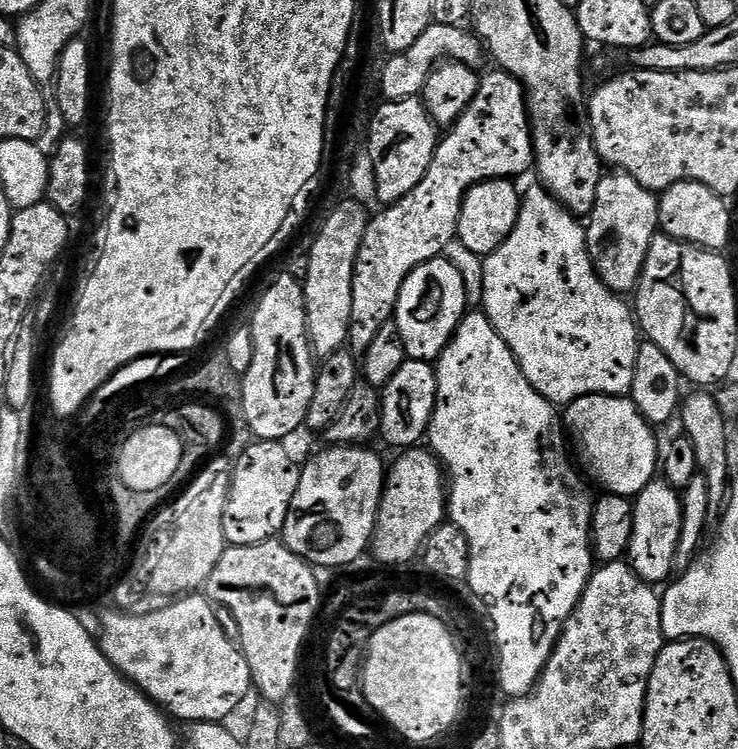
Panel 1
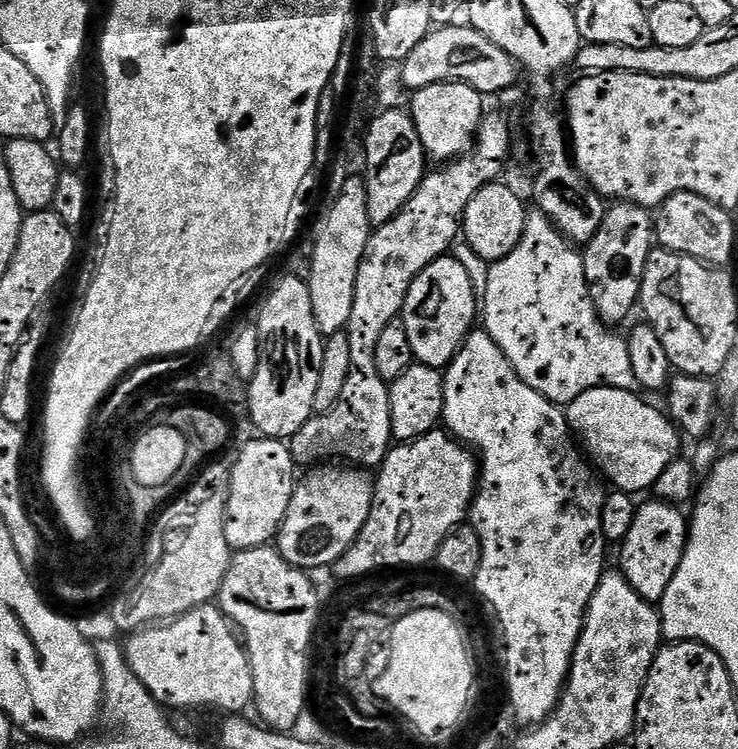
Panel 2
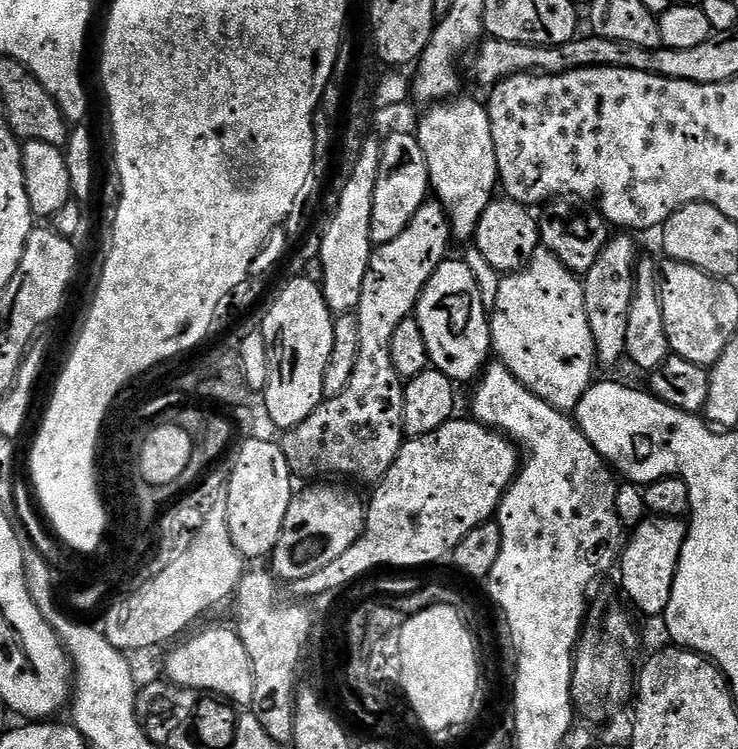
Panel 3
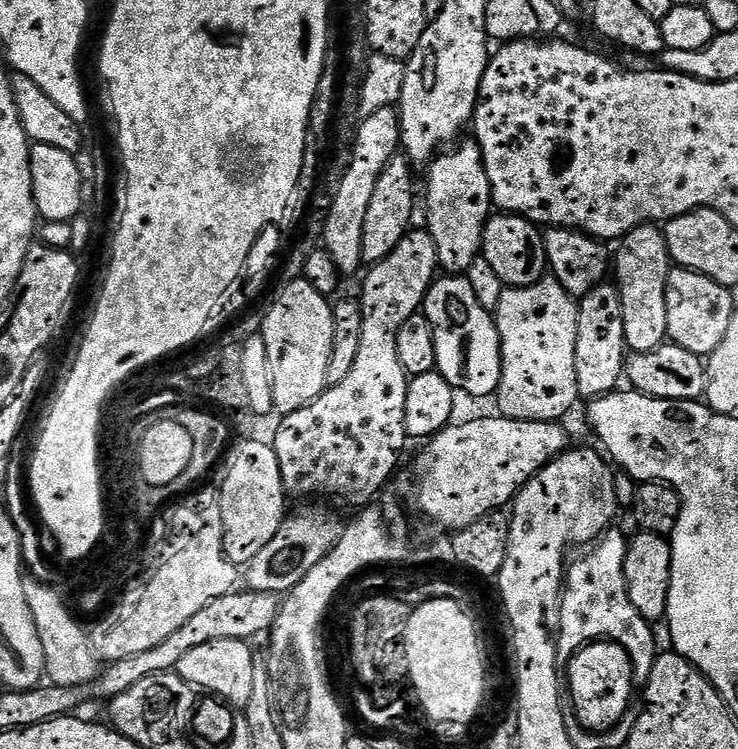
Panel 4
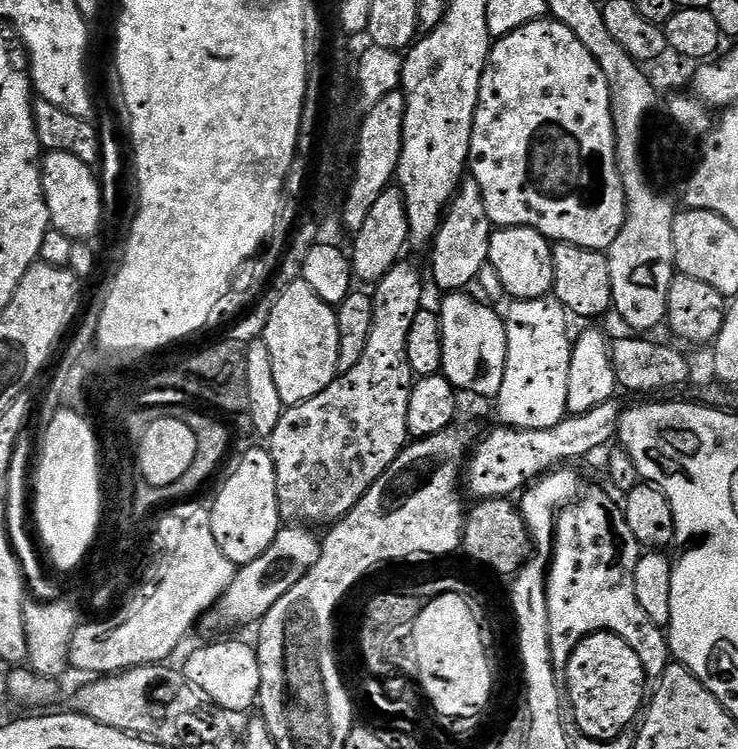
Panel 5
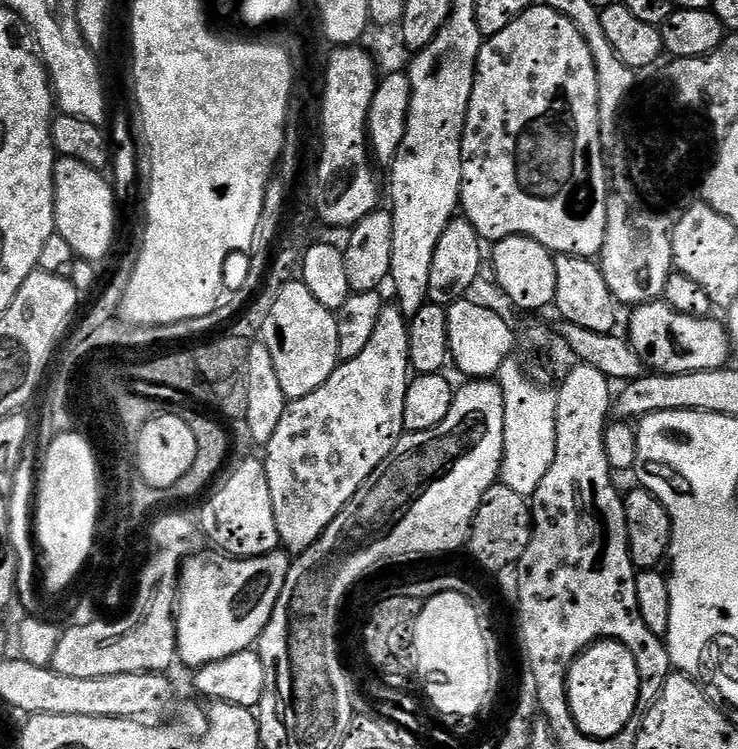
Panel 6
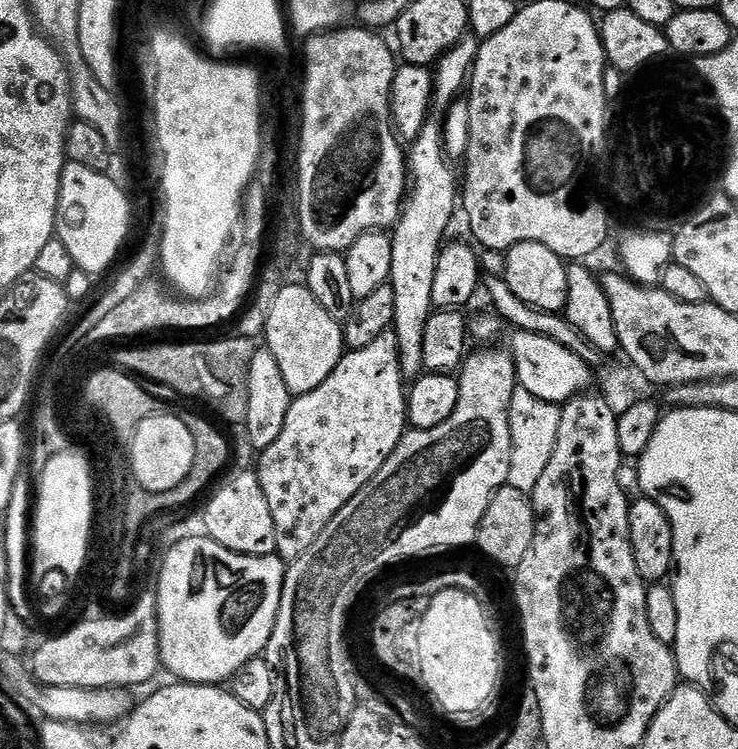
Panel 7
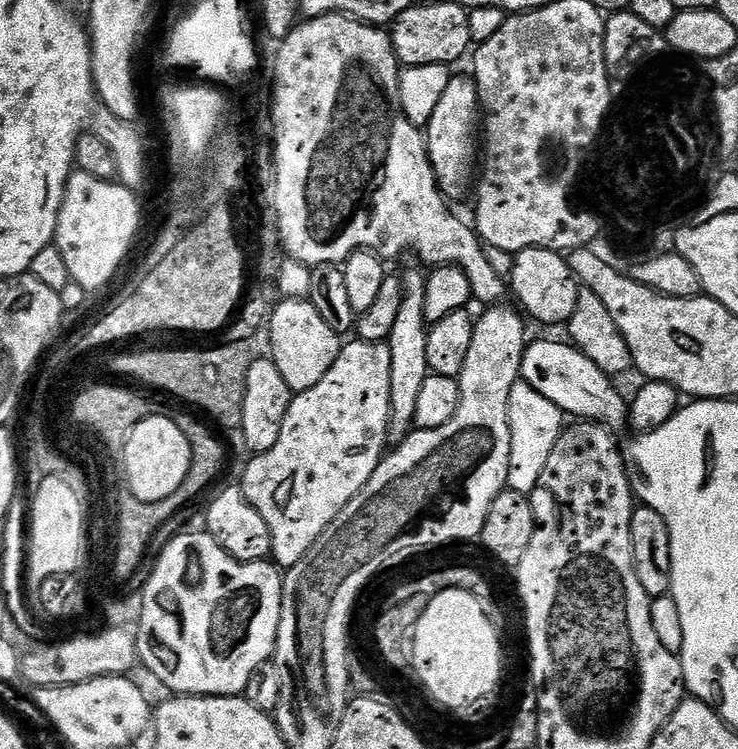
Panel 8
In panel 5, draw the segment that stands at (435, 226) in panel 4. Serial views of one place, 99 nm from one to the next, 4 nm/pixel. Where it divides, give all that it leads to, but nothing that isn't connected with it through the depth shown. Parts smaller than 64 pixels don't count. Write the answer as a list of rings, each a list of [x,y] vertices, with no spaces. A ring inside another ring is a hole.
[[[465,179],[452,197],[452,203],[444,213],[444,221],[440,223],[436,239],[430,245],[432,280],[441,288],[441,293],[451,294],[467,289],[467,284],[472,286],[477,283],[479,271],[488,263],[493,231],[494,226],[486,214],[486,202],[482,202],[478,182]]]

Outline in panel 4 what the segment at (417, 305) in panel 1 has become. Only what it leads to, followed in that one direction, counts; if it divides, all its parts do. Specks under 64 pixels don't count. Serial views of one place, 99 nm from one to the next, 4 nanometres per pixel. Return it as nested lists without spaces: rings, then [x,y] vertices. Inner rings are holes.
[[[444,274],[433,283],[424,299],[422,309],[434,330],[434,350],[436,351],[436,371],[457,393],[465,392],[468,396],[488,396],[497,391],[500,386],[500,345],[502,343],[501,329],[497,328],[491,311],[483,308],[474,292],[474,287],[464,274]]]

